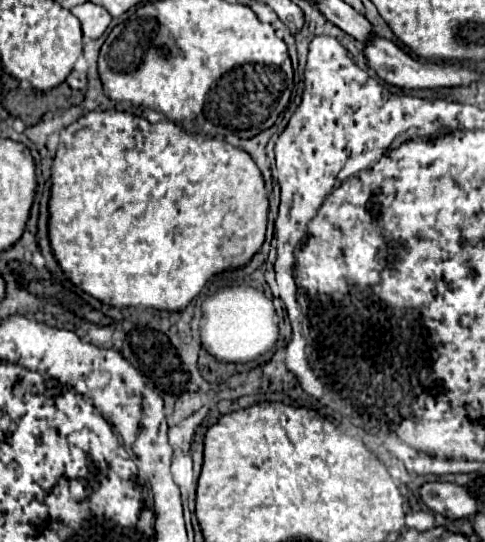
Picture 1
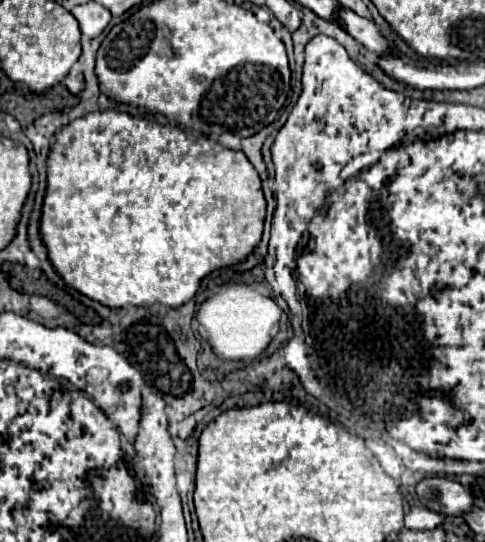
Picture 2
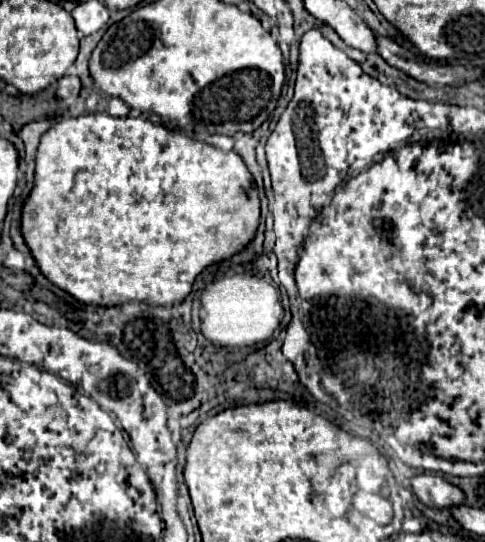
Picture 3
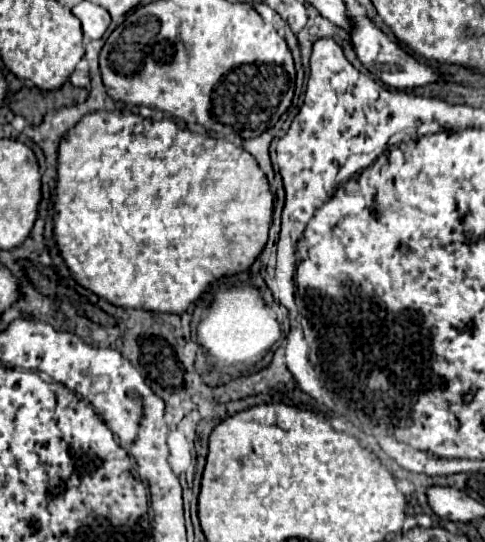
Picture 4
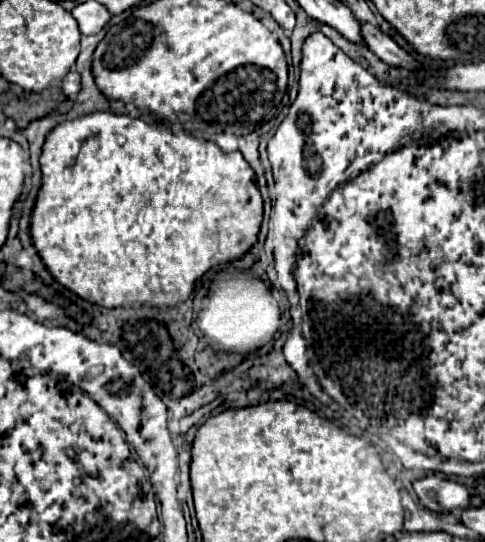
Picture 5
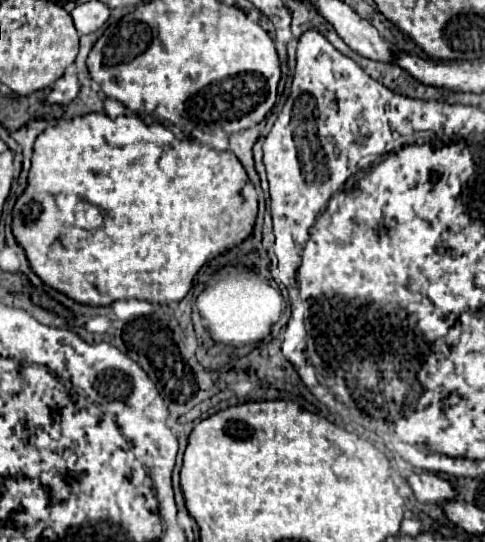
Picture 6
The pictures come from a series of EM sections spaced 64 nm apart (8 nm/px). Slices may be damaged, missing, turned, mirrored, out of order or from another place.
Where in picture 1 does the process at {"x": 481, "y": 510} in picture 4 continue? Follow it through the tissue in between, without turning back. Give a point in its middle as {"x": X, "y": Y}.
{"x": 449, "y": 500}

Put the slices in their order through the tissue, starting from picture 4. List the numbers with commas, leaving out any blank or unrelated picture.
4, 1, 2, 5, 3, 6

